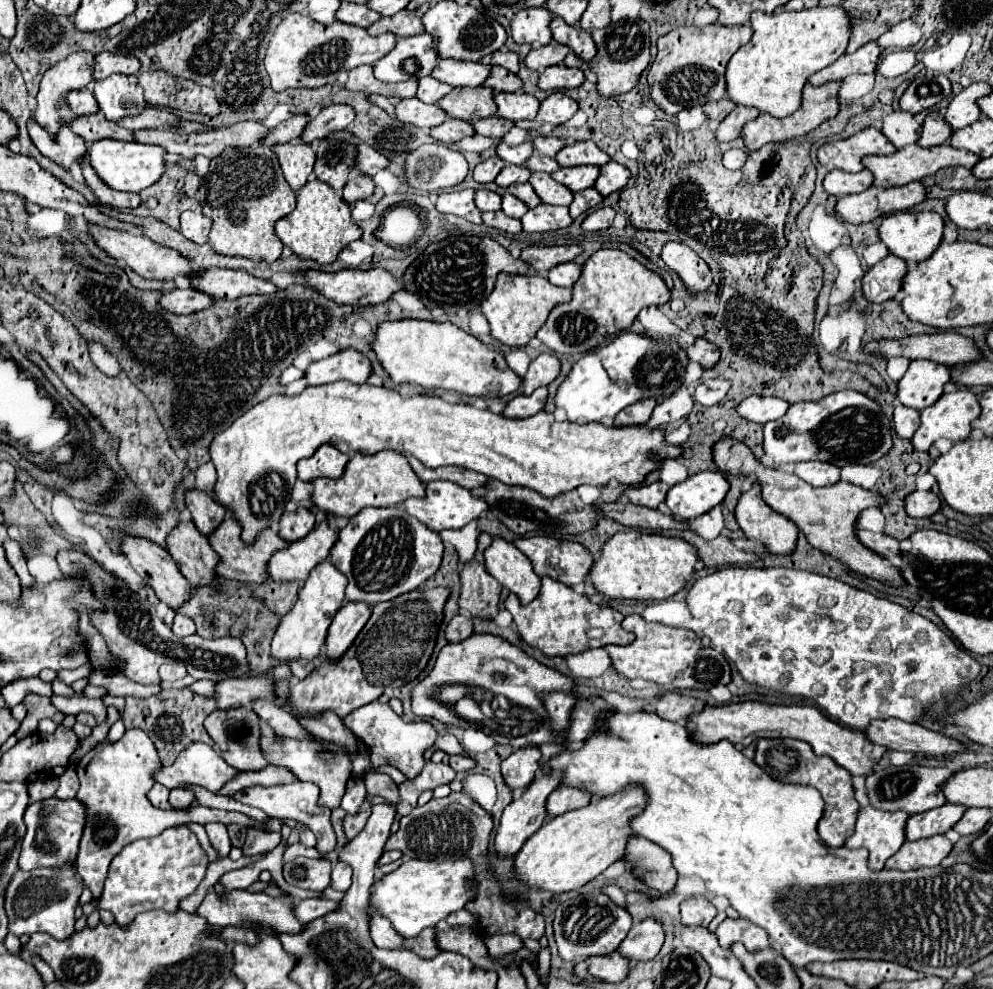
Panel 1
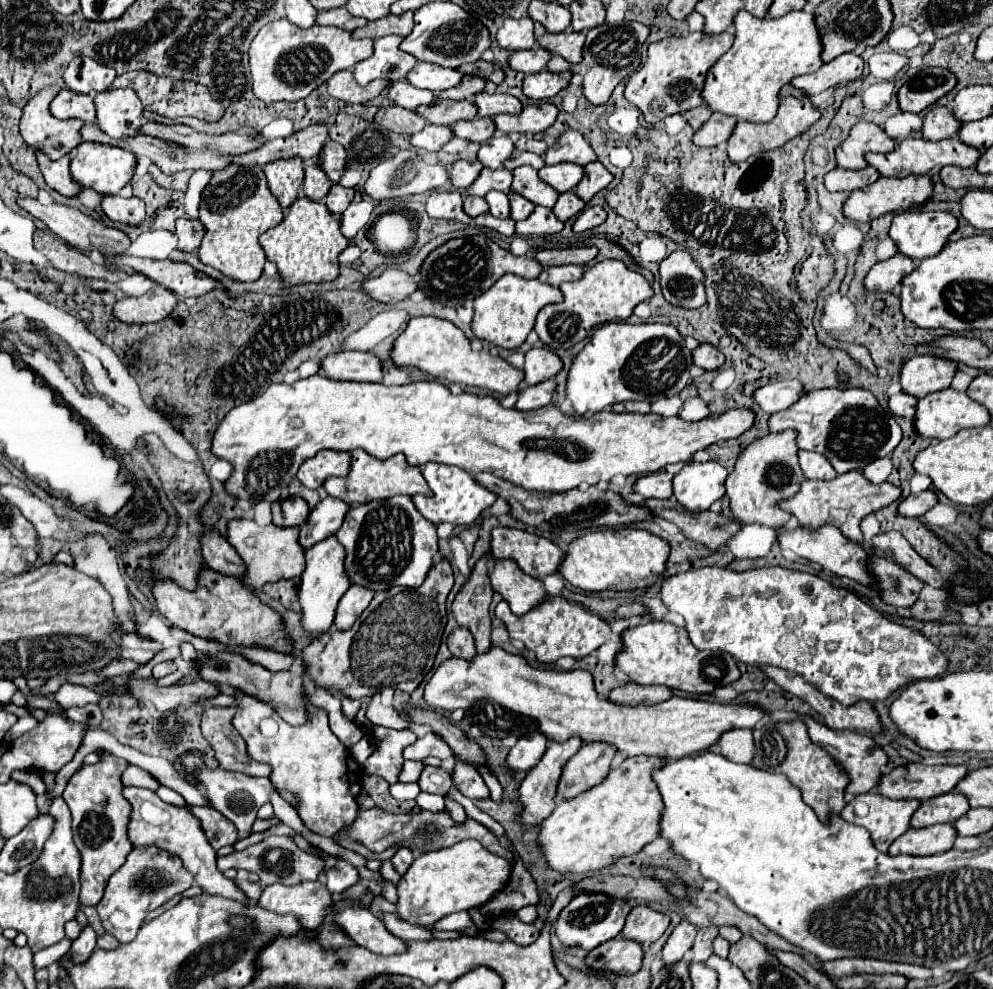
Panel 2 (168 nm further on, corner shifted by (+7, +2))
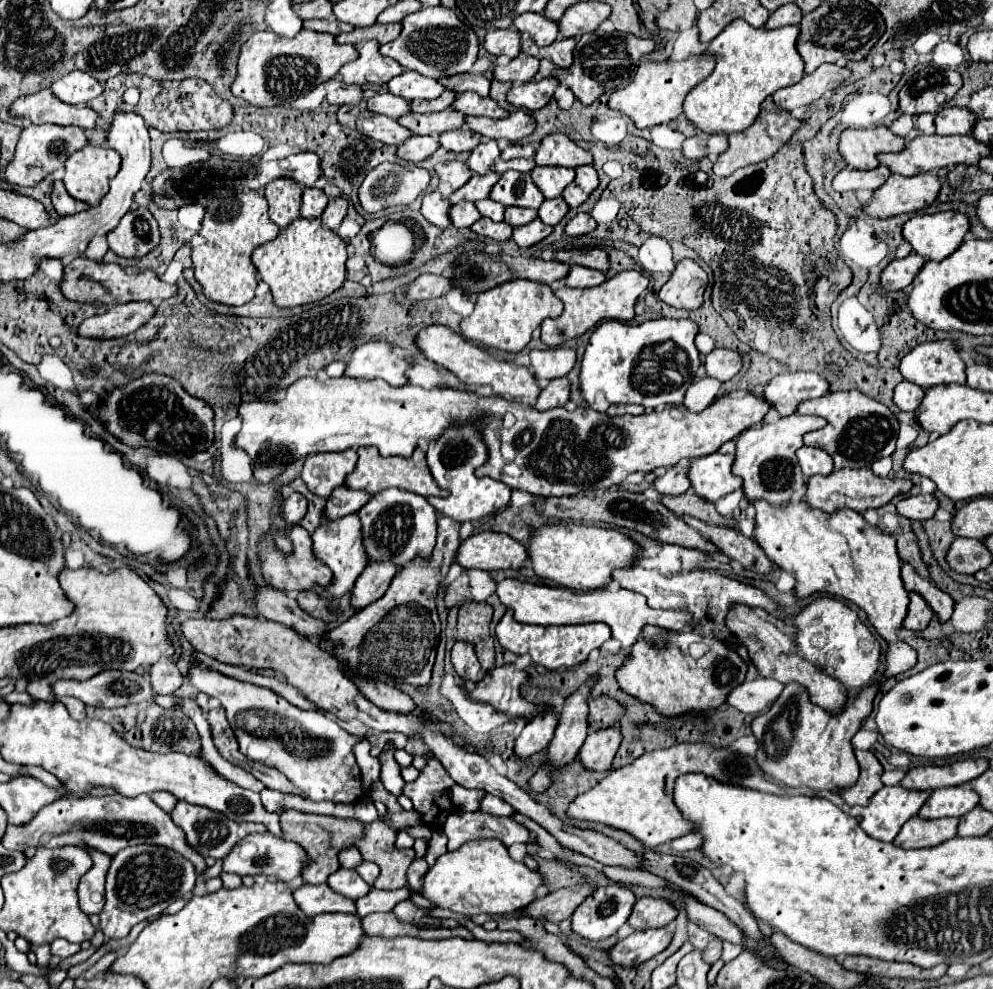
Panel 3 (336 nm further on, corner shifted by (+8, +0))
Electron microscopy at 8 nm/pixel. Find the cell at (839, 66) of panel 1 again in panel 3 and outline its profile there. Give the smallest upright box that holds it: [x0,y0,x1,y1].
[774,63,852,111]

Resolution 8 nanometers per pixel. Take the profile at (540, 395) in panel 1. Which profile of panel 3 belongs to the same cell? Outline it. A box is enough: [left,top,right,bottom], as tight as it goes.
[532,377,570,411]

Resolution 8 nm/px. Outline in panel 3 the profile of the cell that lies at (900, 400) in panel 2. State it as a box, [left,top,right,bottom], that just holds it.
[894,381,924,411]

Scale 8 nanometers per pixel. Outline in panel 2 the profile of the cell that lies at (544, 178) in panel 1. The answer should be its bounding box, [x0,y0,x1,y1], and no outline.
[511,167,557,207]

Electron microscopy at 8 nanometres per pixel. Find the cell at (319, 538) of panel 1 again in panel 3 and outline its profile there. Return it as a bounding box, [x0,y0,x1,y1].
[324,487,370,521]

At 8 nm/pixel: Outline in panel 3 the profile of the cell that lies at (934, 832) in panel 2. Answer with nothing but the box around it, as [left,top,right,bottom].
[894,815,958,849]

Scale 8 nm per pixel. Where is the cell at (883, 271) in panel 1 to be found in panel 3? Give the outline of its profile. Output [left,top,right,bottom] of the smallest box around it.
[880,253,924,291]

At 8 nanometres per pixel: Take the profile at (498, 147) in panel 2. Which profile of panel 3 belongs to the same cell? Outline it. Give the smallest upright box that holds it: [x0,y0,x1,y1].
[466,141,500,173]

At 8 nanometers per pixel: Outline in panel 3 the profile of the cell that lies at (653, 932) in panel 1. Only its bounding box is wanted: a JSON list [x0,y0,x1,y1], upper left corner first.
[628,897,676,931]

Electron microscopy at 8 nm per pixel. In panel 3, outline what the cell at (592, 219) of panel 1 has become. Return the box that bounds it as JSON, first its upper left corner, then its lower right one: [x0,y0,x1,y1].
[564,213,596,235]

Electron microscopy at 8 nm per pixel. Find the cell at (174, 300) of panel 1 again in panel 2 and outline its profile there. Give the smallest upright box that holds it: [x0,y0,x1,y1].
[113,285,177,323]

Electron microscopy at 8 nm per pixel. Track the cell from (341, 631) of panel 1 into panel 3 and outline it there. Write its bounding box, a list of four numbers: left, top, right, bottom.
[350,563,396,611]

